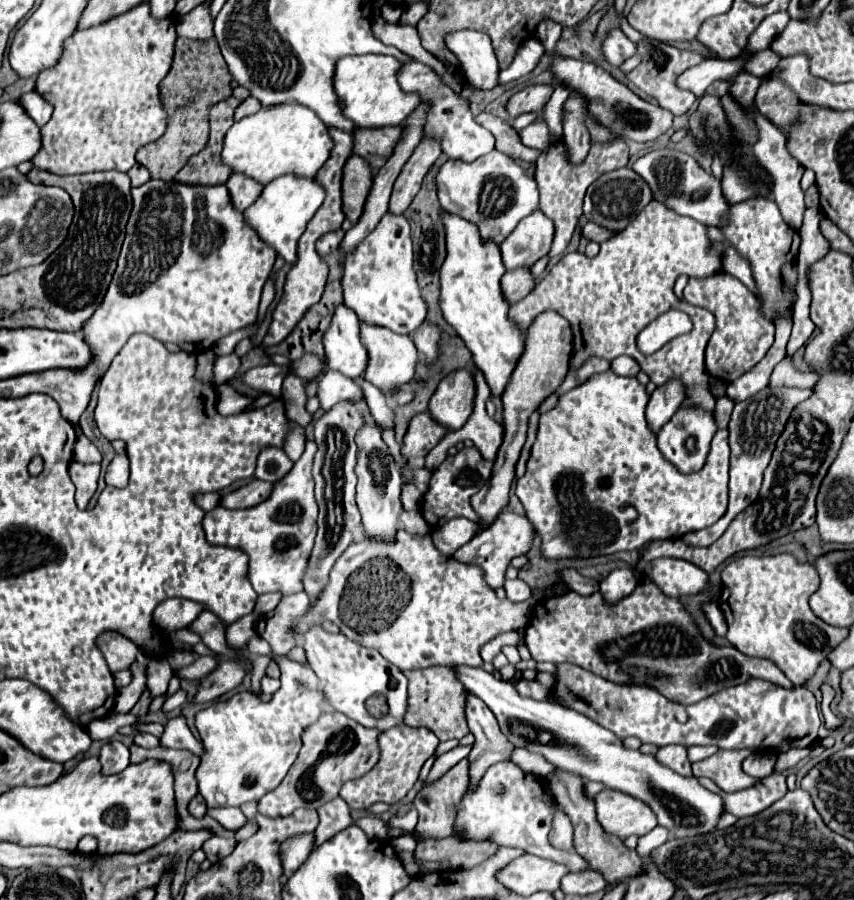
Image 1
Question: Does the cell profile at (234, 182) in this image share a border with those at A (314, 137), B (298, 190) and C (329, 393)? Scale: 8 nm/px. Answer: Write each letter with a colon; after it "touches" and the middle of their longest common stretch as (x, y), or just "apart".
A: touches (249, 177)
B: touches (256, 200)
C: apart

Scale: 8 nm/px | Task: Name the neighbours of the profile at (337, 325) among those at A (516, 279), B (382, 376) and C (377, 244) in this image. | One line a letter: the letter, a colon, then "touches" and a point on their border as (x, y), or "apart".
A: apart
B: touches (365, 348)
C: touches (352, 311)

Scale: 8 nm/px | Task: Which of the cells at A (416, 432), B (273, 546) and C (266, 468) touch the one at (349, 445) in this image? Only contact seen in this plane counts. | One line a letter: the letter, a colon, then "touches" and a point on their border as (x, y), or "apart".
A: apart
B: touches (317, 514)
C: apart

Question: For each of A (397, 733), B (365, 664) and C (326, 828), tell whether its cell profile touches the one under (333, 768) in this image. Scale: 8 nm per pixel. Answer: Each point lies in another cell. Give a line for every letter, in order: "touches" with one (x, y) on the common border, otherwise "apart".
A: touches (369, 771)
B: touches (356, 721)
C: touches (327, 802)

